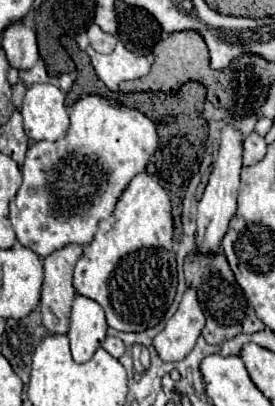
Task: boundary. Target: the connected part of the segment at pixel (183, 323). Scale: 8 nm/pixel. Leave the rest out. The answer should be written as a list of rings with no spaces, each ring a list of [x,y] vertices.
[[[192,288],[186,290],[178,312],[168,320],[166,328],[154,338],[154,346],[164,362],[182,360],[196,344],[204,328],[204,312],[196,300]]]

